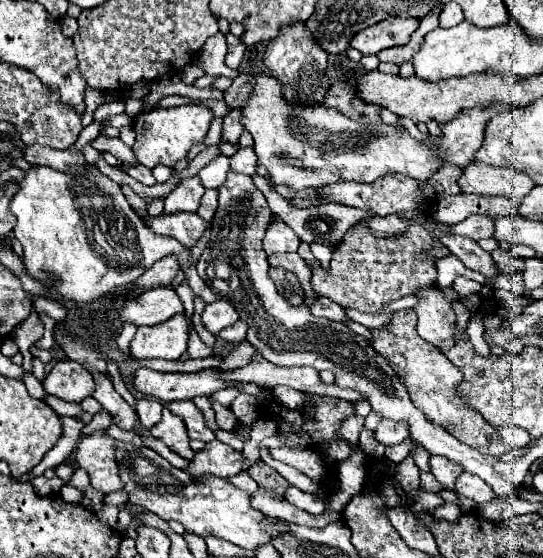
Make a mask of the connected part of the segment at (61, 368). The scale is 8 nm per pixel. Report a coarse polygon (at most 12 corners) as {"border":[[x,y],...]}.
{"border":[[57,362],[45,392],[81,402],[95,392],[93,376],[79,362]]}

